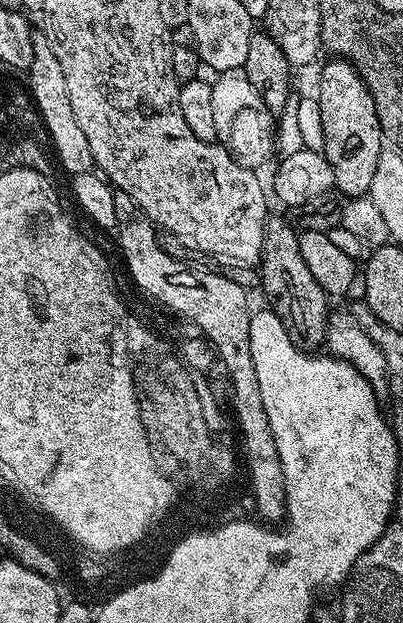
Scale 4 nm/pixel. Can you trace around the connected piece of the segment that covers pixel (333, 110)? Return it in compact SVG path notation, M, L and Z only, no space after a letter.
M333 57L320 70L320 87L314 91L318 112L322 112L323 156L334 168L334 187L349 199L367 195L374 181L374 168L382 149L382 135L374 96L350 62Z

